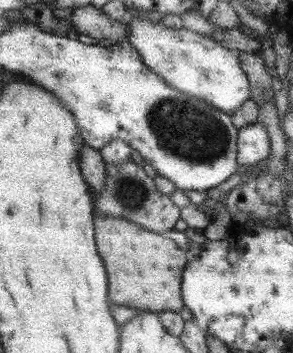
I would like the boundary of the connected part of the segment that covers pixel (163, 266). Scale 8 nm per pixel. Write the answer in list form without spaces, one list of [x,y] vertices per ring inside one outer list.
[[[94,210],[96,217],[96,242],[101,257],[108,268],[109,295],[108,297],[118,306],[127,306],[143,311],[179,312],[186,305],[182,292],[184,271],[189,265],[188,255],[183,251],[174,239],[168,235],[158,234],[149,231],[142,225],[130,222],[129,220],[107,215],[105,212]]]

